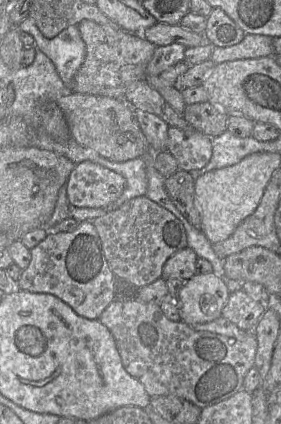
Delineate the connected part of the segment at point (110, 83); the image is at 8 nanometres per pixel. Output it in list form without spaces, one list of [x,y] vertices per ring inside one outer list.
[[[90,20],[80,22],[77,27],[85,43],[86,53],[71,86],[68,87],[75,93],[124,98],[133,82],[145,78],[146,68],[156,45],[141,34],[133,34],[122,28],[105,27]]]

